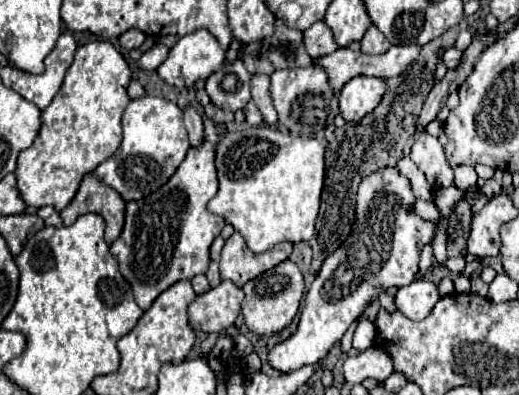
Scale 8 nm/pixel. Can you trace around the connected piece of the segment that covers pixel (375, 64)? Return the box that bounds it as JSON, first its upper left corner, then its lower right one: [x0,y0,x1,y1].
[313,44,419,92]

